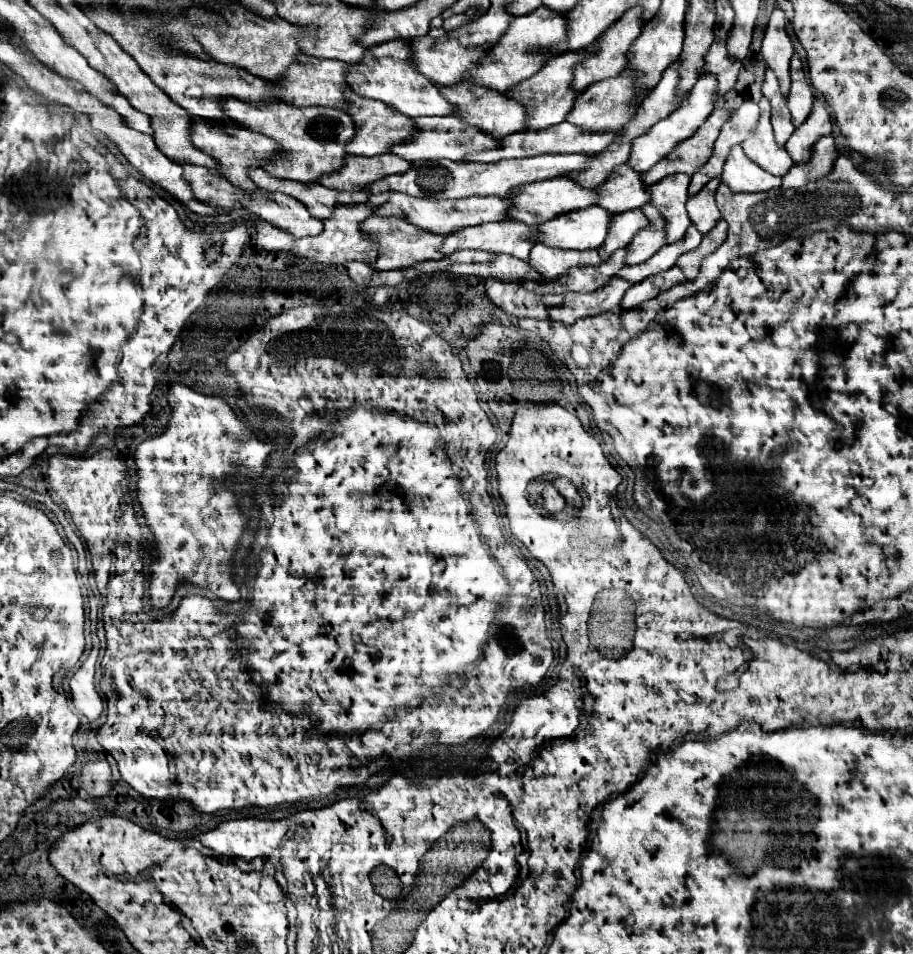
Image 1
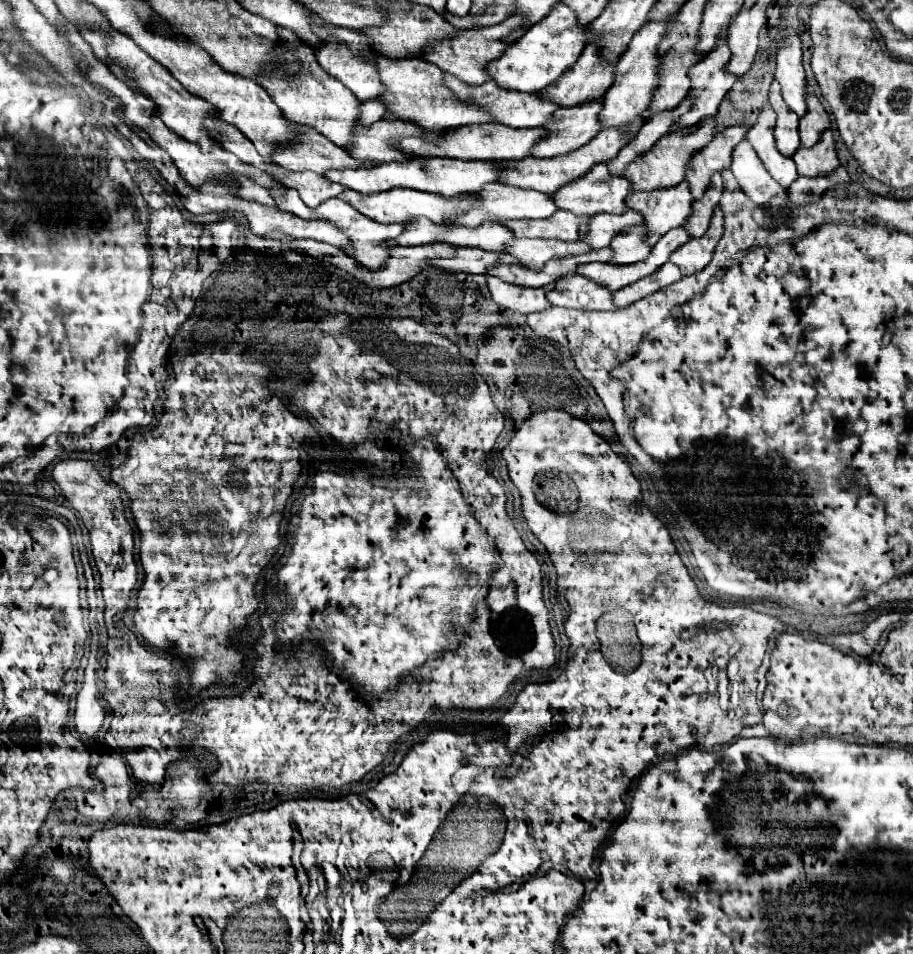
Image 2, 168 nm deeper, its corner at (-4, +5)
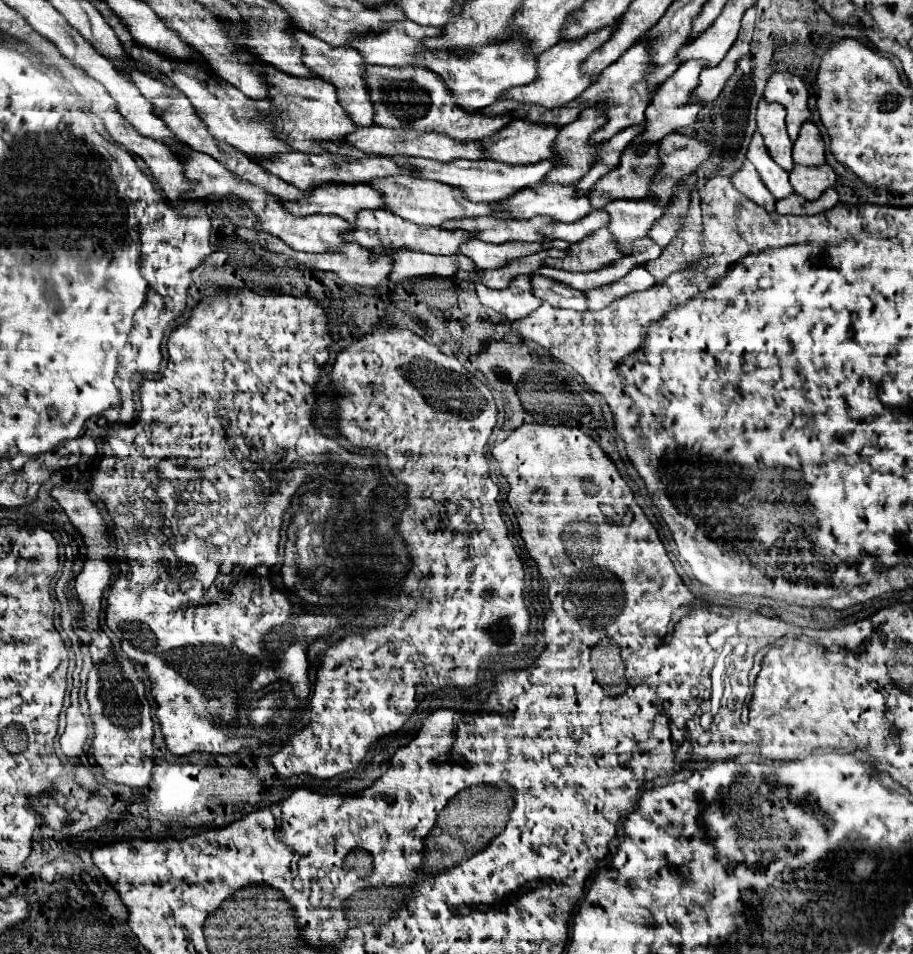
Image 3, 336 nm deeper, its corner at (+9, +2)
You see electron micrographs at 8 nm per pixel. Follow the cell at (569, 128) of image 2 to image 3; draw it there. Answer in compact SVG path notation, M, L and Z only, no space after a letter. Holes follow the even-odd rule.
M515 119L515 121L507 123L507 127L503 127L503 131L499 131L499 135L493 135L491 139L483 139L479 143L483 143L483 147L487 147L487 159L495 159L499 163L531 165L531 163L553 157L551 147L553 147L557 133L559 133L559 129L553 125L537 125L537 123Z

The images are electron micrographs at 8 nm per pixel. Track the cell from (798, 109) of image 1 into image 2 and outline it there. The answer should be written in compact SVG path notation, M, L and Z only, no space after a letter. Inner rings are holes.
M808 92L808 112L800 118L802 146L814 146L826 128L830 128L830 116L826 114L818 96Z

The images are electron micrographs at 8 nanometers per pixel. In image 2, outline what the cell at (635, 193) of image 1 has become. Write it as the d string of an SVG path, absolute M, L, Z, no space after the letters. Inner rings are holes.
M596 164L596 168L592 168L588 172L588 176L582 176L580 180L566 184L564 188L560 188L554 194L556 206L562 210L570 210L576 214L600 214L600 212L608 212L608 214L624 214L628 210L626 206L626 196L632 190L632 182L626 180L624 176L612 176L608 172L606 164Z

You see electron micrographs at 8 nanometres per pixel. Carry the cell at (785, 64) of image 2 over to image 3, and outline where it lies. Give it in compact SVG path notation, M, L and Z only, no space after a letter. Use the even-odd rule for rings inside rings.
M775 71L767 81L765 99L769 103L781 103L787 109L787 131L791 141L795 141L799 137L801 125L811 119L811 111L807 105L809 87L797 75Z

